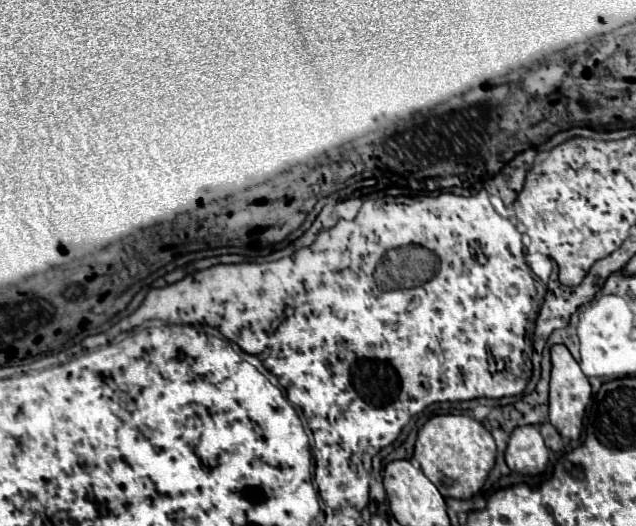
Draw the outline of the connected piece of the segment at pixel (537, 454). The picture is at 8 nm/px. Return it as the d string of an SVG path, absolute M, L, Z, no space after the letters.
M535 425L517 427L511 433L505 461L511 471L521 475L541 475L549 463L549 449L543 443L543 437Z

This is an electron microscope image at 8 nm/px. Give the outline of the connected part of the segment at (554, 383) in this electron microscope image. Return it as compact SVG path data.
M565 345L551 347L551 363L553 363L553 371L551 371L551 391L549 391L549 421L563 437L577 439L583 429L581 421L585 415L585 407L591 401L589 379L585 377L579 363L573 359L573 355Z

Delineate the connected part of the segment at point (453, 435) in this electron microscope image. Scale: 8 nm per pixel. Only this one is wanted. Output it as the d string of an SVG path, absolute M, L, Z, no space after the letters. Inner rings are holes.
M437 415L421 427L413 457L443 497L471 499L479 493L495 465L497 447L491 433L477 419L467 415Z

